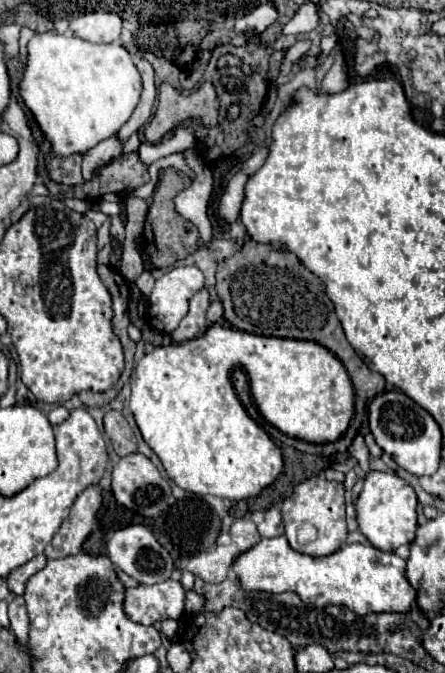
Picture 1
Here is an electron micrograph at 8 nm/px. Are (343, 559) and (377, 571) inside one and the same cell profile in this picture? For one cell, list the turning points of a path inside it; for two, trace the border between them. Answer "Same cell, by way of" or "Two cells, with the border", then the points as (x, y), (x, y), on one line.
Same cell, by way of (362, 563)

